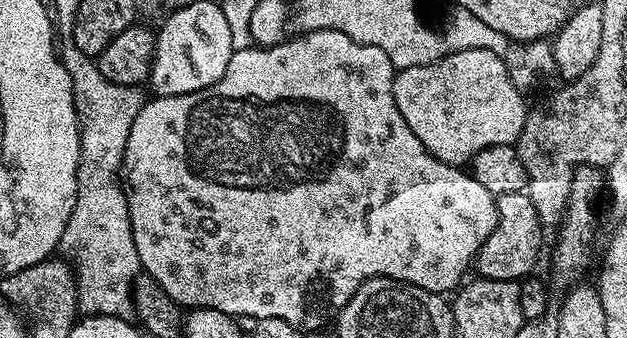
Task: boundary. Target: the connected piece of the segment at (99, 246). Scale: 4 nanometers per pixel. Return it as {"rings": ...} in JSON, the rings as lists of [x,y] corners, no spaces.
{"rings":[[[71,41],[66,42],[65,46],[60,46],[59,56],[61,62],[64,64],[64,69],[68,73],[68,77],[71,79],[71,98],[73,97],[73,105],[77,108],[75,113],[75,120],[77,120],[81,126],[88,126],[88,121],[92,117],[102,117],[103,120],[109,121],[113,117],[113,113],[117,113],[113,117],[113,122],[110,125],[101,125],[98,129],[89,129],[89,127],[82,128],[81,131],[81,162],[79,167],[75,170],[75,180],[77,183],[77,202],[75,207],[71,211],[71,219],[65,225],[65,230],[61,236],[61,244],[59,246],[60,252],[71,262],[73,272],[77,274],[77,308],[82,314],[96,315],[98,317],[124,317],[128,318],[133,310],[133,283],[136,280],[138,274],[142,272],[141,260],[139,259],[139,251],[135,251],[135,243],[133,242],[133,236],[131,235],[131,215],[129,214],[129,198],[127,196],[126,186],[123,184],[123,158],[125,155],[125,148],[127,147],[127,135],[131,135],[131,123],[135,123],[135,115],[139,115],[139,111],[144,107],[147,100],[146,94],[143,95],[140,92],[140,88],[133,88],[131,86],[117,86],[115,83],[111,83],[109,79],[101,73],[97,67],[97,62],[94,58],[87,56],[87,54],[75,46]]]}

